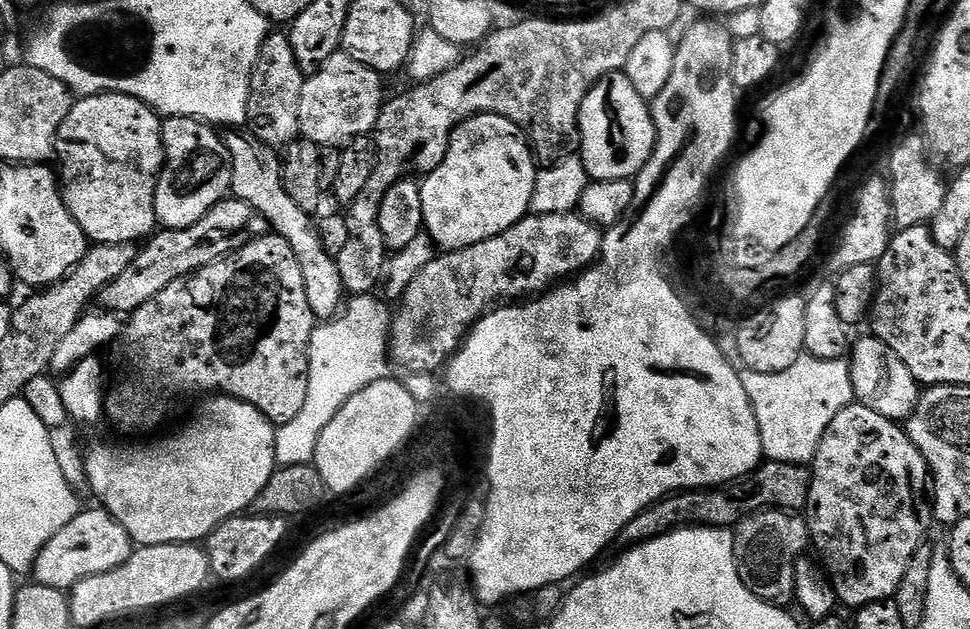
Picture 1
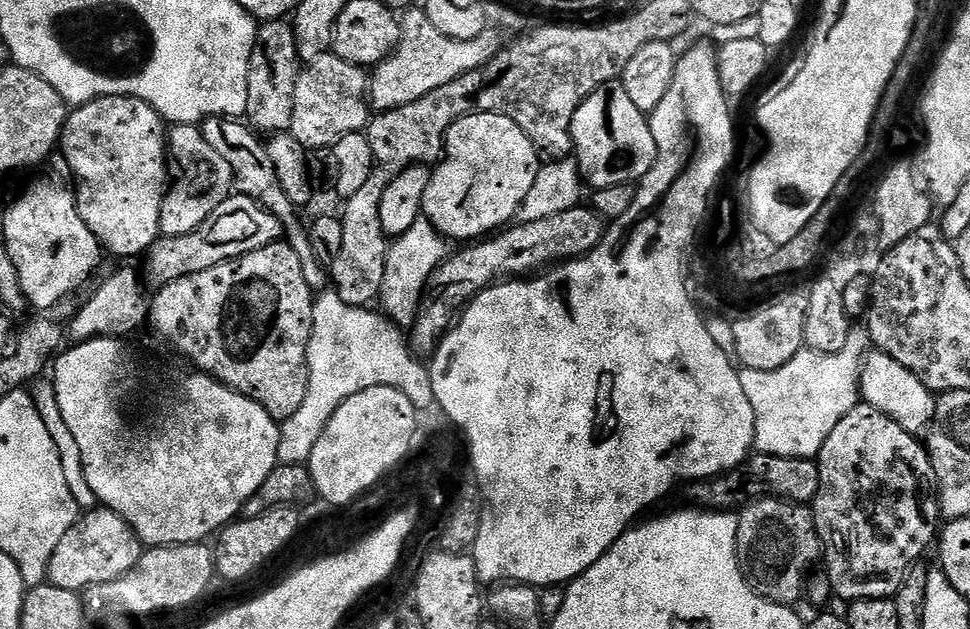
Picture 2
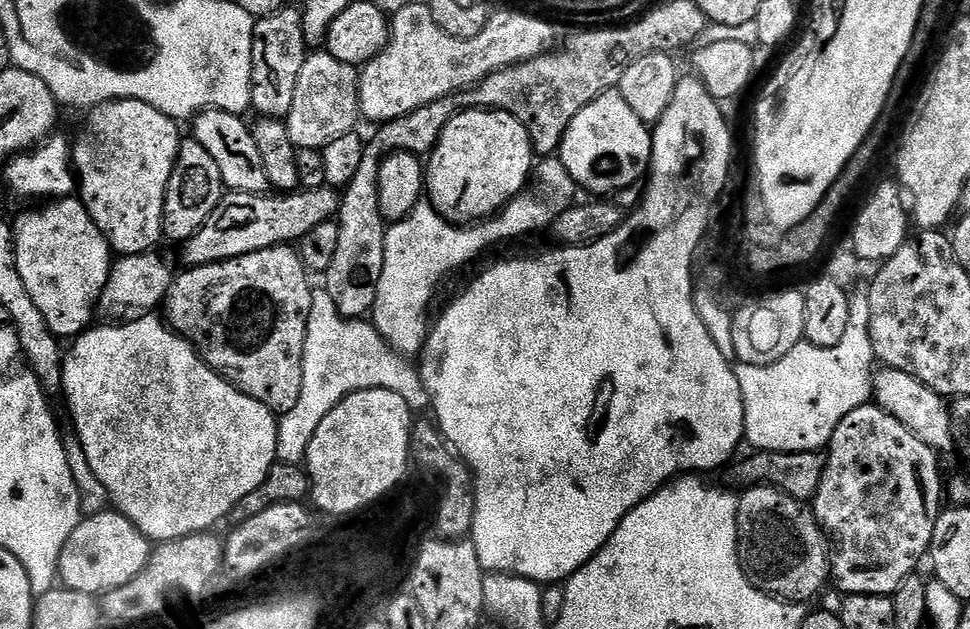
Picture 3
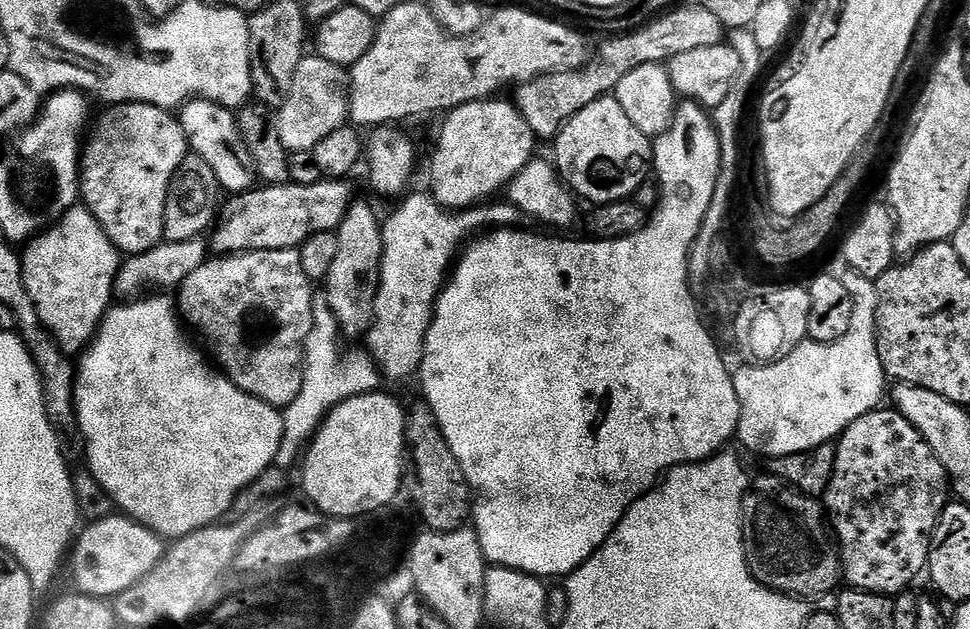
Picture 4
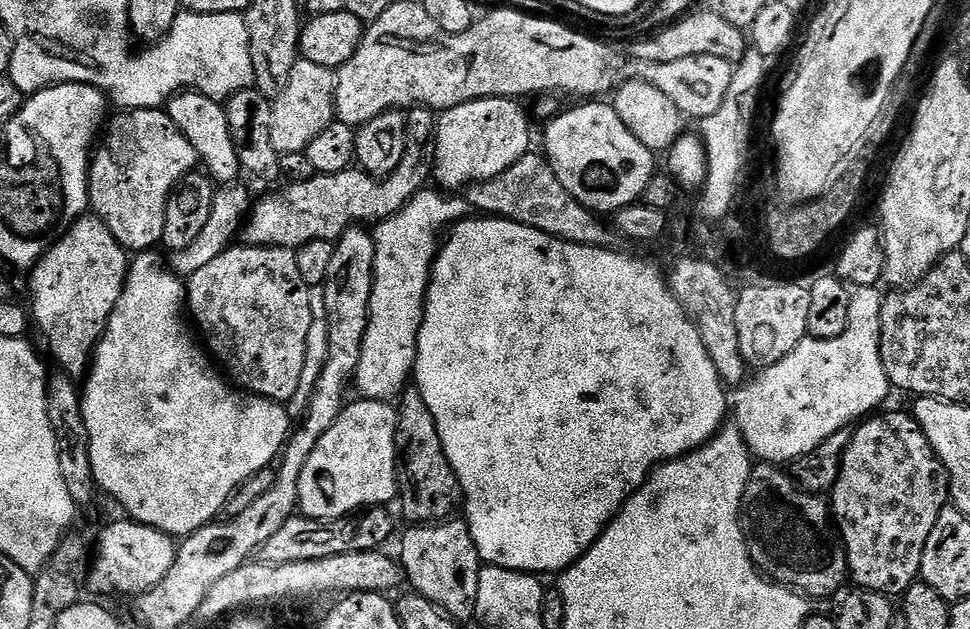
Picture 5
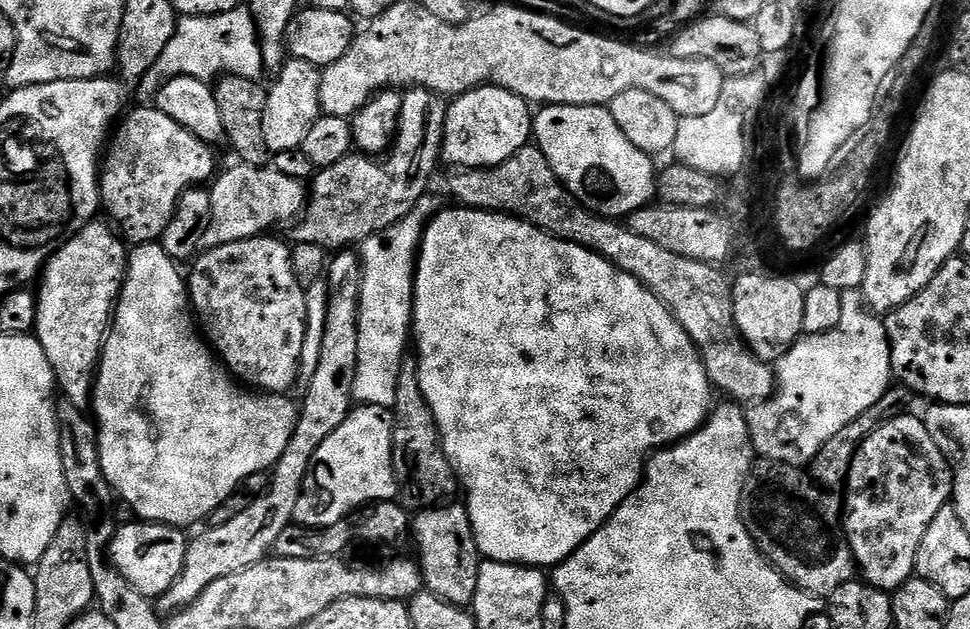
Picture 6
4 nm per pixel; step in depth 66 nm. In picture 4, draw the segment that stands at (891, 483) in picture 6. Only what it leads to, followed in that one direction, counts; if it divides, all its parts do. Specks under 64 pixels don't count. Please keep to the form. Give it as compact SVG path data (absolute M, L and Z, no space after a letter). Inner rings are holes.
M877 410L862 414L862 418L858 418L854 422L850 422L850 426L835 441L836 457L834 458L834 474L828 483L828 489L822 497L822 507L826 513L827 523L830 525L831 531L834 533L835 539L839 544L840 567L842 569L842 580L848 588L857 588L863 592L873 592L879 596L895 597L897 594L911 589L912 583L927 569L928 555L930 554L930 542L934 530L940 521L940 515L944 512L945 504L950 500L950 481L948 473L945 472L942 462L934 454L934 450L930 450L930 446L926 442L926 438L922 438L922 434L918 434L918 430L904 417L901 412L895 410Z

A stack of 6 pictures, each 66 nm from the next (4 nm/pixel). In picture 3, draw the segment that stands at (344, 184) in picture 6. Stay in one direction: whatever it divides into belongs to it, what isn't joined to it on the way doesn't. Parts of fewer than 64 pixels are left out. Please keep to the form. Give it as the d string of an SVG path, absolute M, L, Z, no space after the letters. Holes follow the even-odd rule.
M327 186L287 194L229 191L208 221L190 239L183 241L185 265L197 268L242 254L291 245L310 234L314 226L322 226L322 222L333 219L339 210L340 196Z

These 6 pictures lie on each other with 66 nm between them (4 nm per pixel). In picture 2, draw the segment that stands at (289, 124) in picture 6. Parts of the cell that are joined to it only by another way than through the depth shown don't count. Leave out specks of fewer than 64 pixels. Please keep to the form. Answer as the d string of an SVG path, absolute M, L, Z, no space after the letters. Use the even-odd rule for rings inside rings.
M334 55L319 56L303 65L298 82L294 86L294 118L290 134L302 147L309 150L335 145L346 134L364 132L370 123L368 85L370 76L359 64L351 64Z

